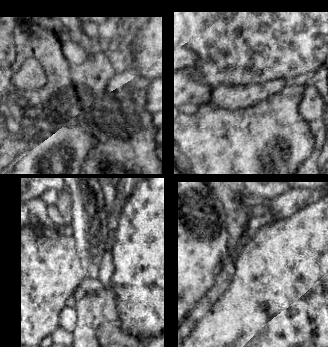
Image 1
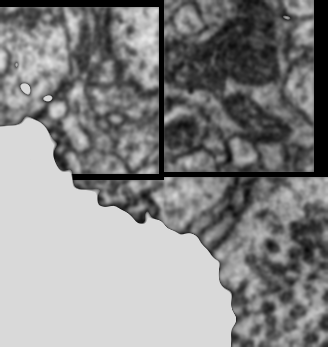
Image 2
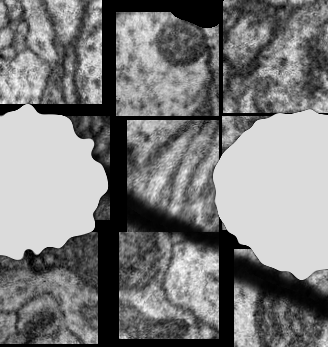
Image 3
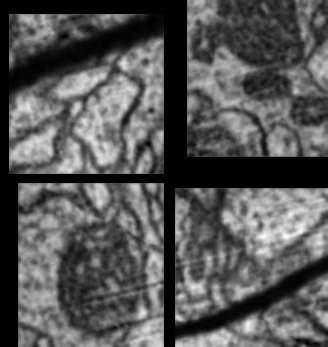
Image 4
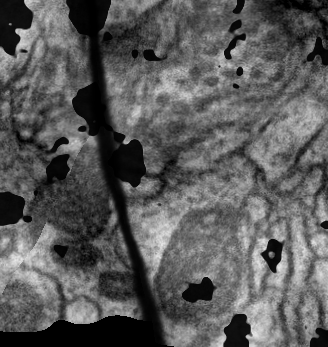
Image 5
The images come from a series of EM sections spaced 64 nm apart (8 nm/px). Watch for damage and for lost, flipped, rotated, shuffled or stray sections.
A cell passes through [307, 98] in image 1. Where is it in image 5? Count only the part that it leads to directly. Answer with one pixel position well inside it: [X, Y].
[258, 207]

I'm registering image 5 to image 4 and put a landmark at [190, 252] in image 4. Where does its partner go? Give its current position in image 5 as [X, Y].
[46, 47]

